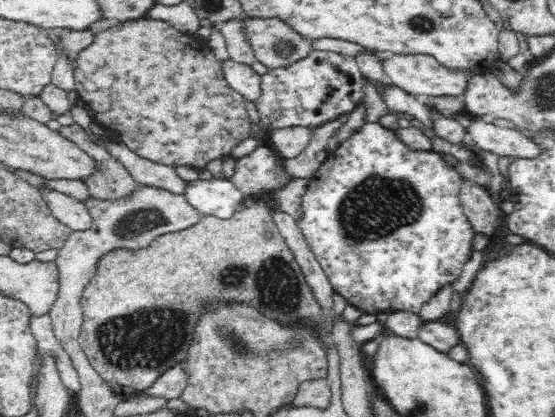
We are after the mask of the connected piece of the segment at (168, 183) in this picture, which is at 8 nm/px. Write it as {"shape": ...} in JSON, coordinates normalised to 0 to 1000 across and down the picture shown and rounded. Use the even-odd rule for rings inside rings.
{"shape":[[[189,338],[187,353],[220,386],[252,446],[283,448],[315,465],[330,463],[335,436],[321,422],[315,398],[254,376],[214,338]]]}

